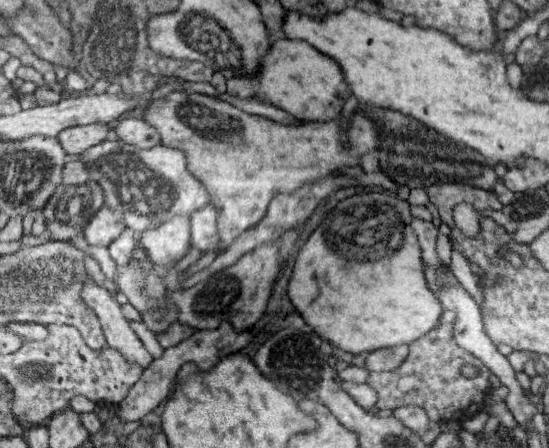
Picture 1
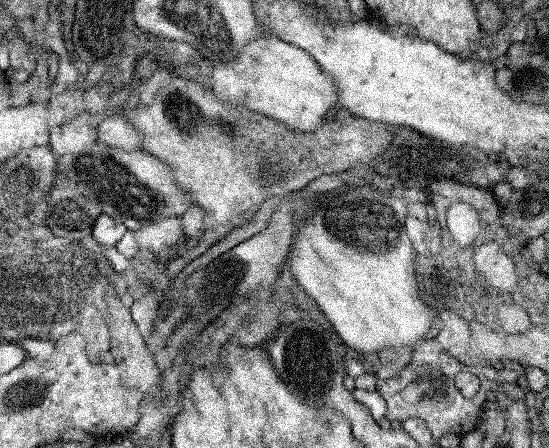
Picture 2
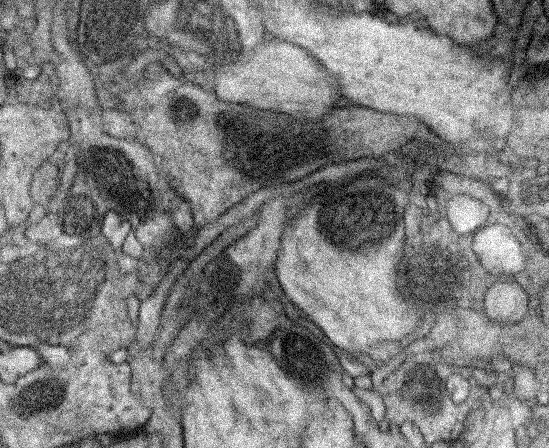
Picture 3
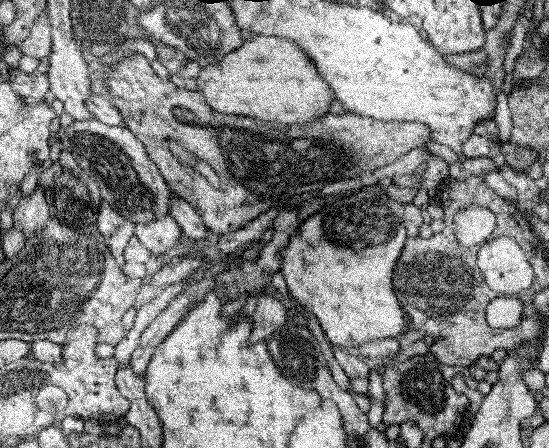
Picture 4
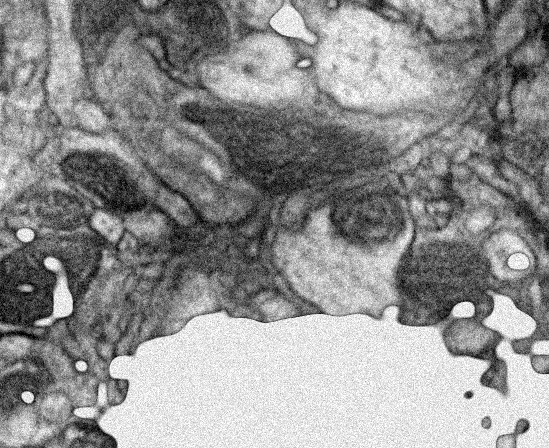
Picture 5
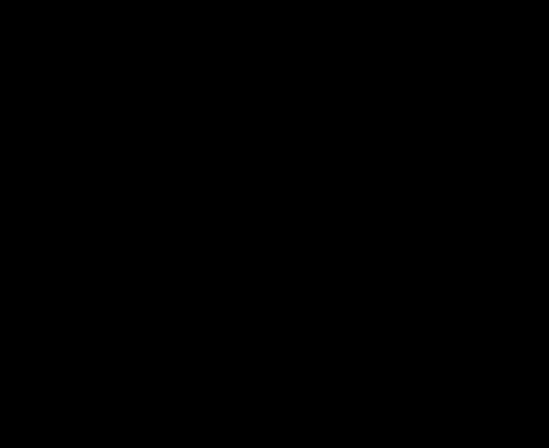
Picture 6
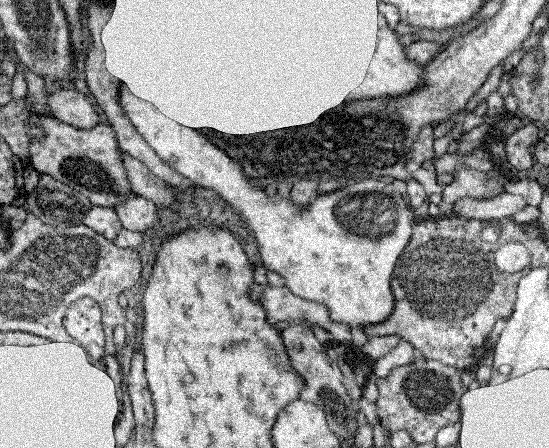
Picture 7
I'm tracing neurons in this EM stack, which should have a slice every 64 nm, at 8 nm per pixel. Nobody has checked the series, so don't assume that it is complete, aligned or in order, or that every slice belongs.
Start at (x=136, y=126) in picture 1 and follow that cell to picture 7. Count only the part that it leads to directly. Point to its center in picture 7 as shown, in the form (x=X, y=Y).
(x=69, y=106)

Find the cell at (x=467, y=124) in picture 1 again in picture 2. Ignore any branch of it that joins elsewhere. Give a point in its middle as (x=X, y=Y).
(x=406, y=83)

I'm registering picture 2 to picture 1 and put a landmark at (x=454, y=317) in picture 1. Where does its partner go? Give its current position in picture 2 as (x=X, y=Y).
(x=448, y=327)

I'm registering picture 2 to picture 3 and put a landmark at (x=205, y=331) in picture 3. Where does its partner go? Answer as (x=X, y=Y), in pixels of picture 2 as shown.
(x=200, y=333)

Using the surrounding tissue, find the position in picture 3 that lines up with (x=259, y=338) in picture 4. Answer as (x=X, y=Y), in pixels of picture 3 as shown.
(x=260, y=335)

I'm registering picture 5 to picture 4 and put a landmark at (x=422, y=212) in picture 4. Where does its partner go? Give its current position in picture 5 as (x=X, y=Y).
(x=427, y=207)

